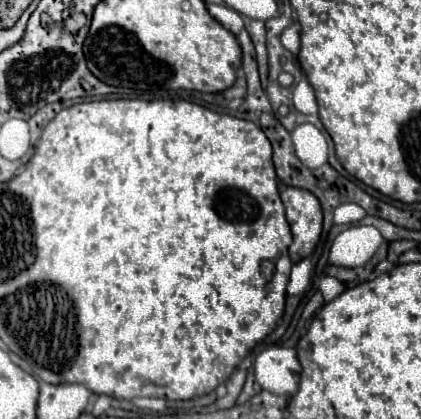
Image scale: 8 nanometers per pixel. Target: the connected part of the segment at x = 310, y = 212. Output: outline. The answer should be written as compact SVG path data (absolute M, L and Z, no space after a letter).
M288 186L280 192L280 196L286 206L286 218L294 236L290 244L290 260L296 264L302 258L310 256L320 240L322 208L316 196L302 188Z

